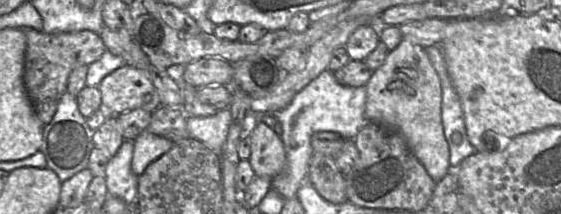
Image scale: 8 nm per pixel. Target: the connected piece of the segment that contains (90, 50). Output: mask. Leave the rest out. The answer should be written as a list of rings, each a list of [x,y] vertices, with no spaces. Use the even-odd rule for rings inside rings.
[[[35,29],[24,31],[26,35],[24,84],[38,118],[47,125],[67,91],[68,78],[72,70],[80,65],[89,66],[98,60],[107,48],[100,35],[89,30],[58,33],[46,33]]]

